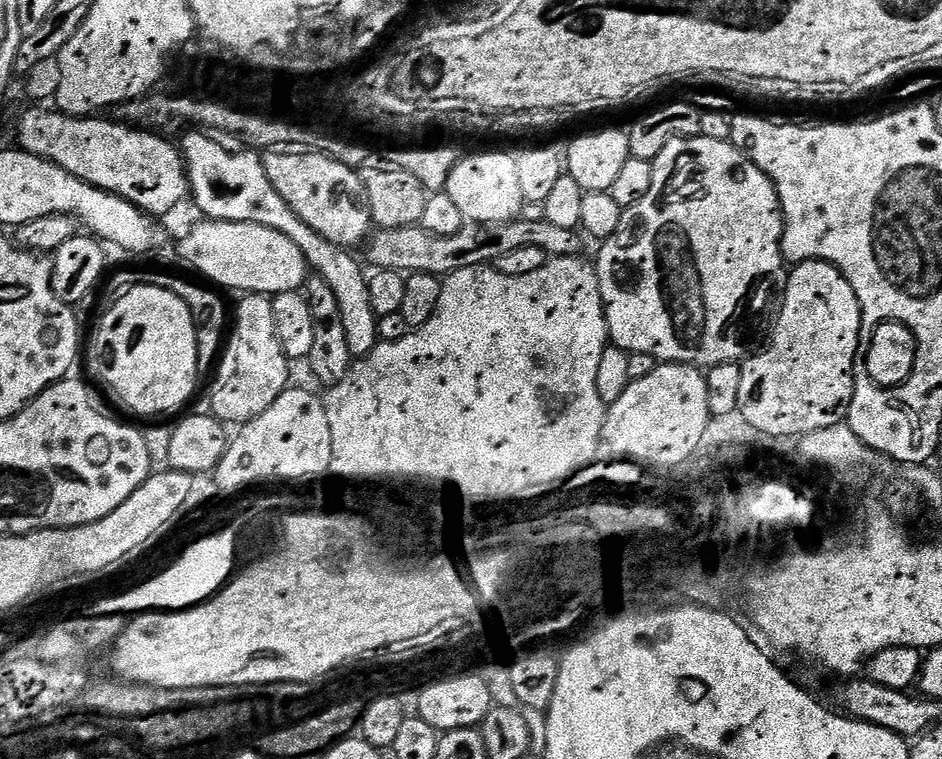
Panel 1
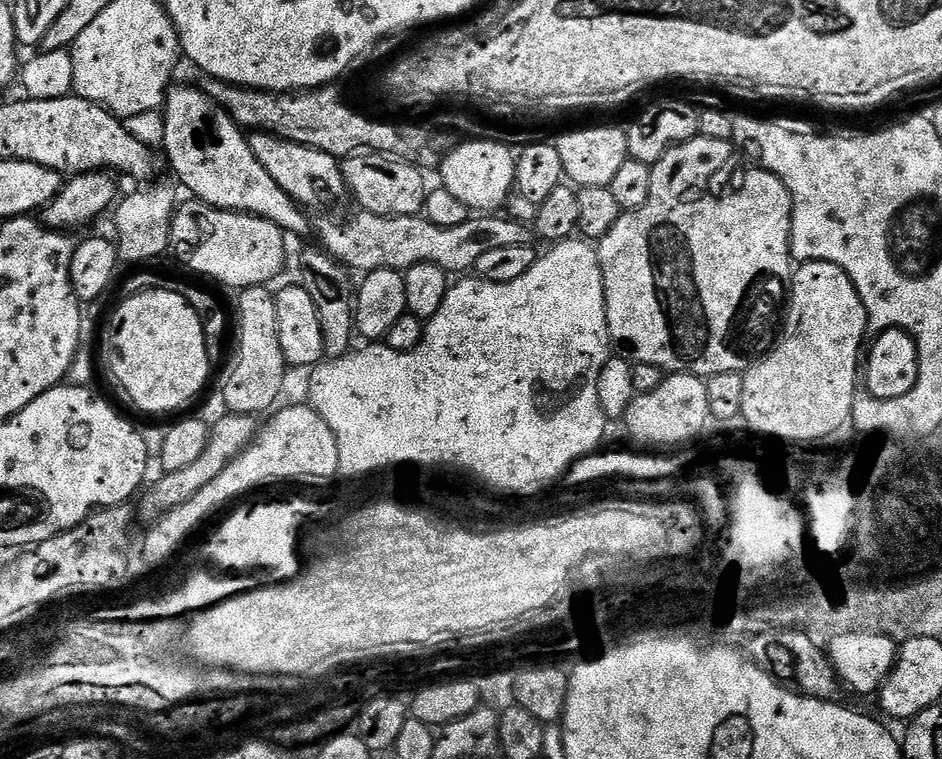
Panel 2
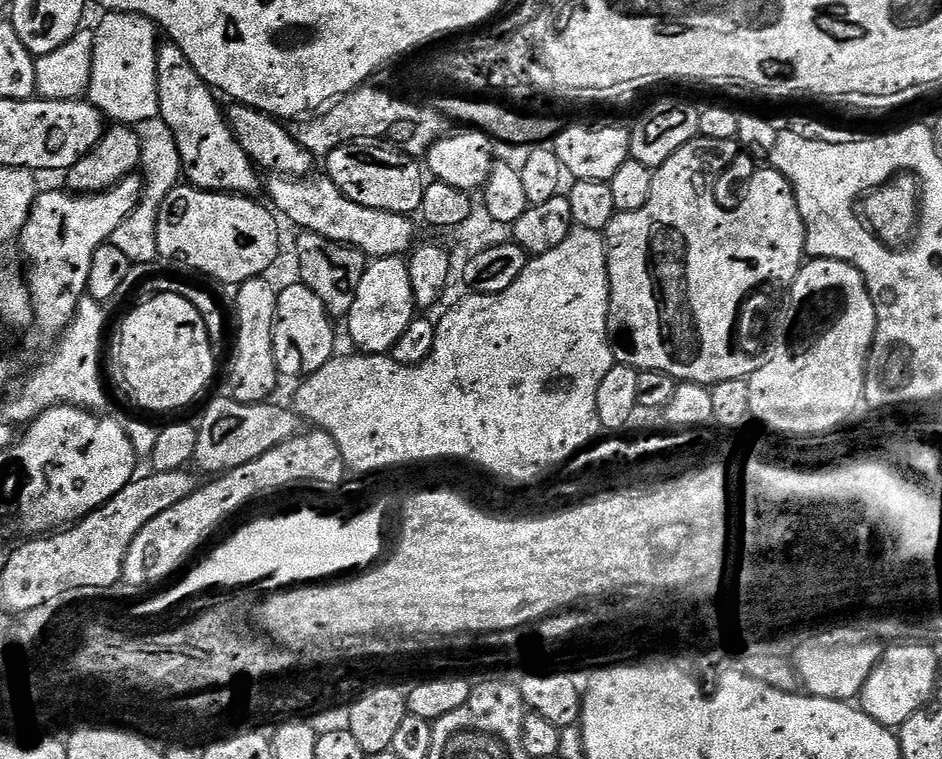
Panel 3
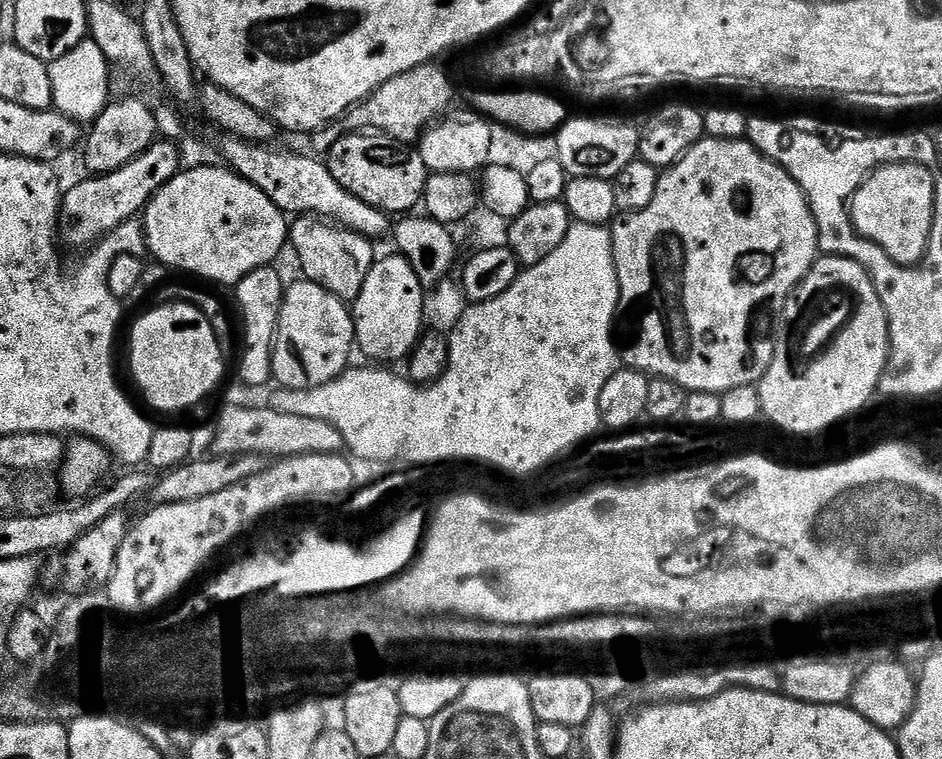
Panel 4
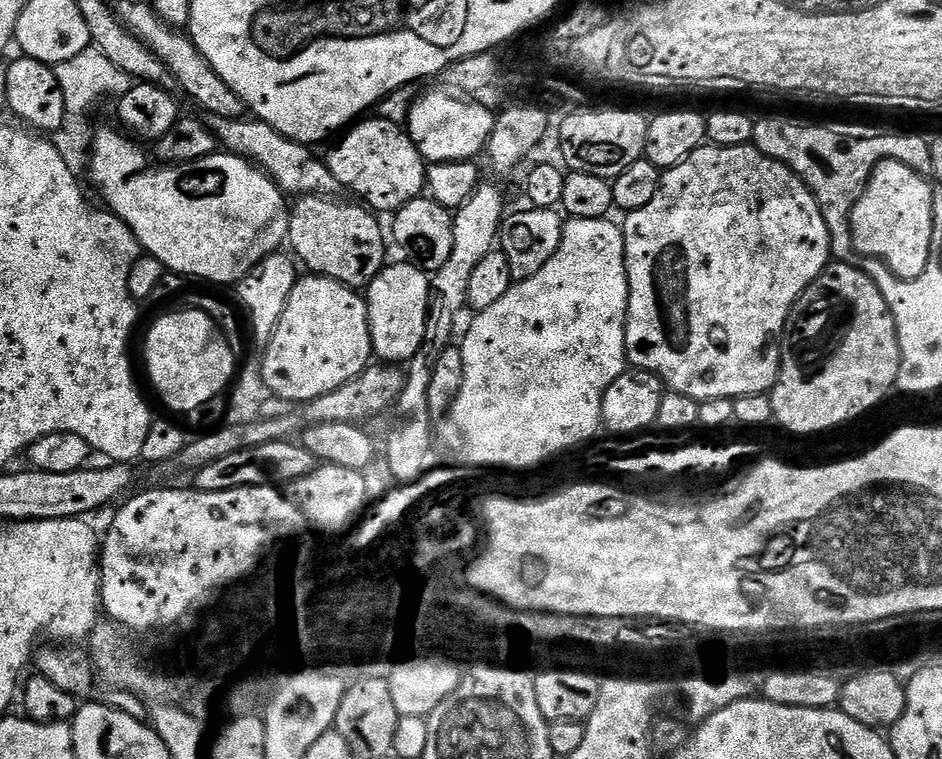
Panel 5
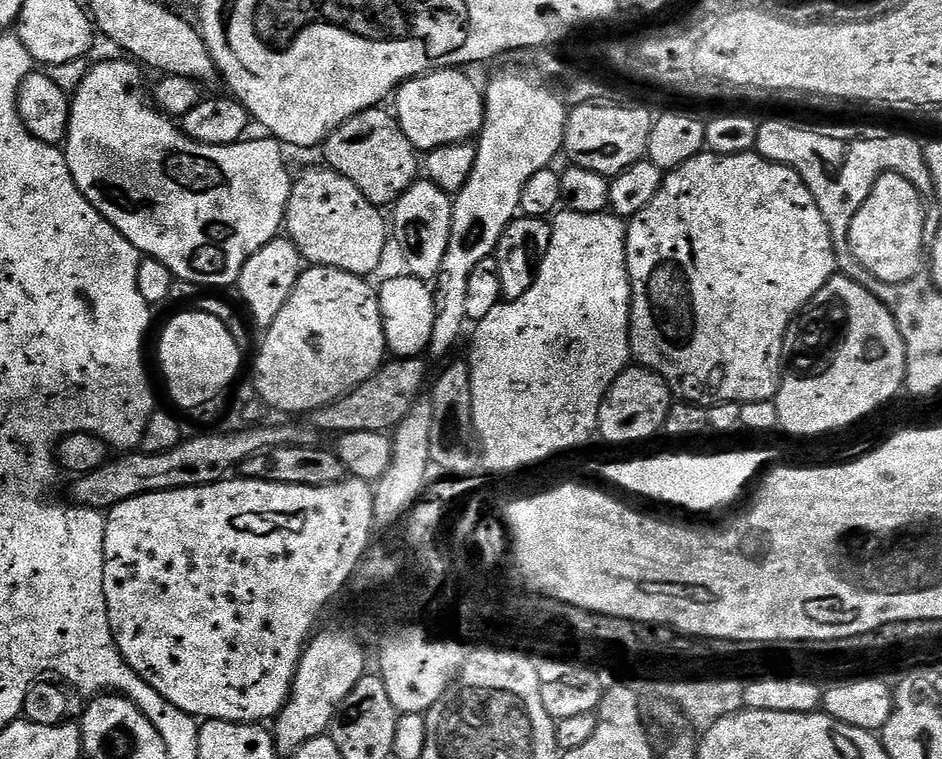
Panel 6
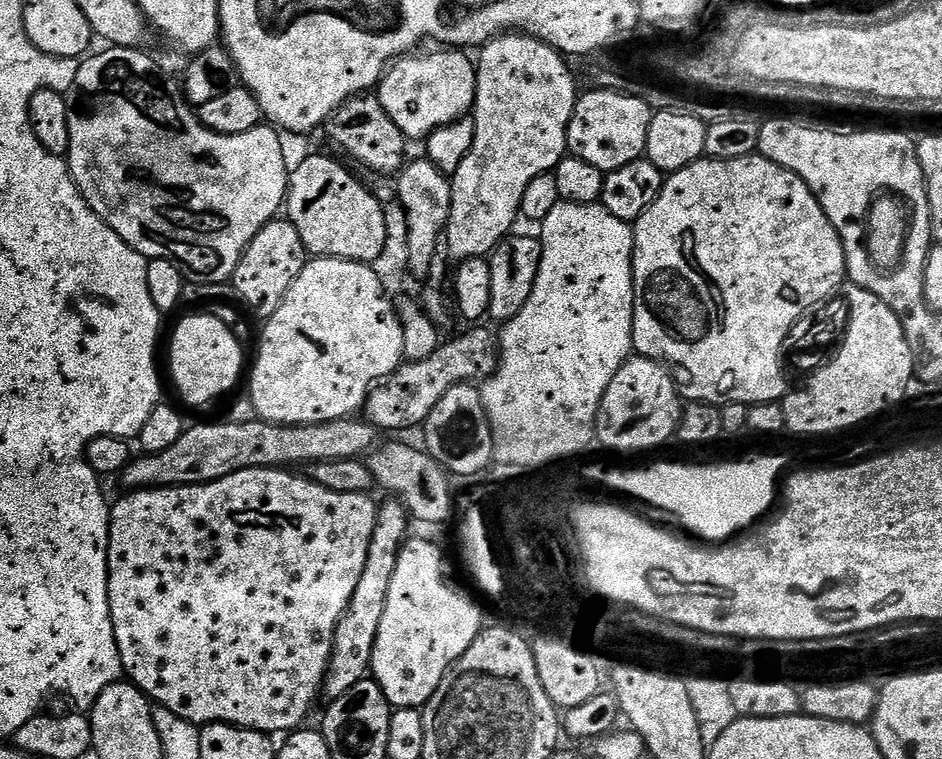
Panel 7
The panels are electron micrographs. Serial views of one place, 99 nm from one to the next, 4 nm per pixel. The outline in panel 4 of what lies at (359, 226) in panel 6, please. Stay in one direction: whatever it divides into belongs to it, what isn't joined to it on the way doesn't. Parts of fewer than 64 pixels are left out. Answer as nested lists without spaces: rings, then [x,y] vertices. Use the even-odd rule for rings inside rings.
[[[311,214],[297,215],[291,221],[290,248],[296,251],[296,260],[304,271],[303,279],[330,290],[330,294],[345,302],[355,302],[358,294],[362,294],[366,274],[370,274],[378,259],[378,253],[372,249],[373,241],[368,237]]]

